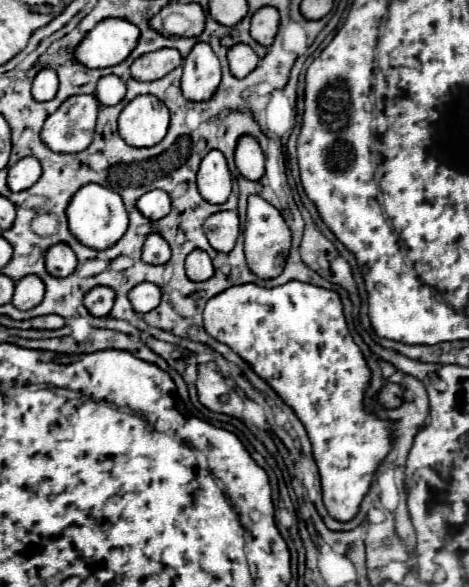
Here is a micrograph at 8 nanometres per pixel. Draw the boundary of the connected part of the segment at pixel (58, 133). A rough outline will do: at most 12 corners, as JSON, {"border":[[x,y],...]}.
{"border":[[68,97],[44,123],[58,153],[92,143],[98,101]]}

